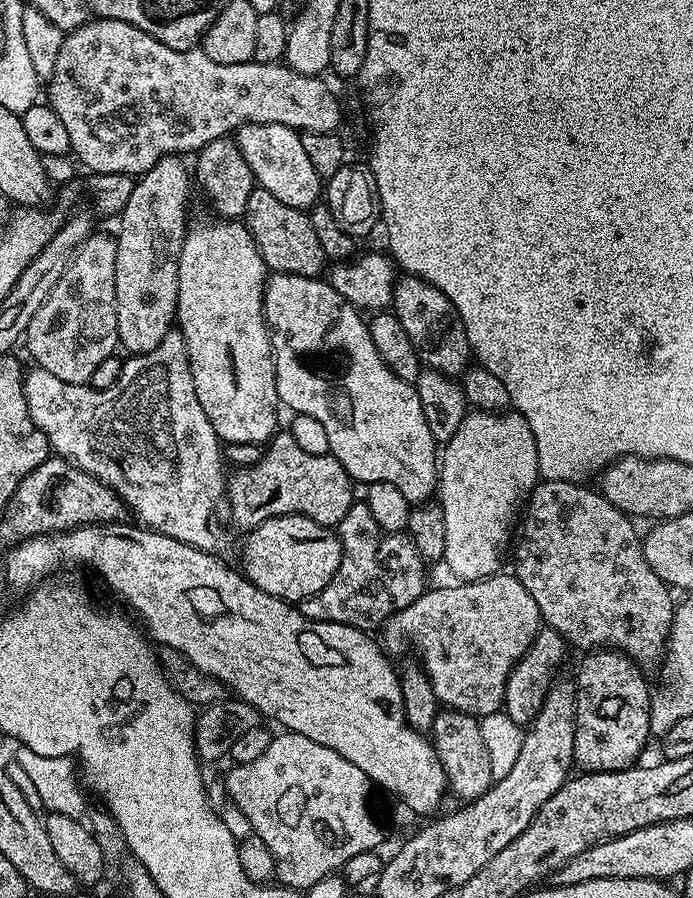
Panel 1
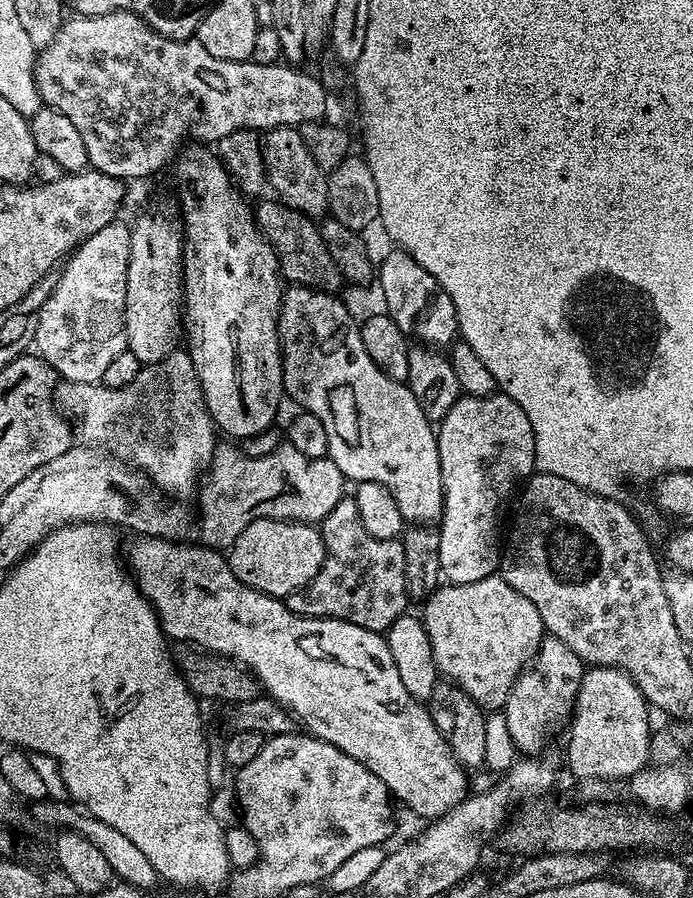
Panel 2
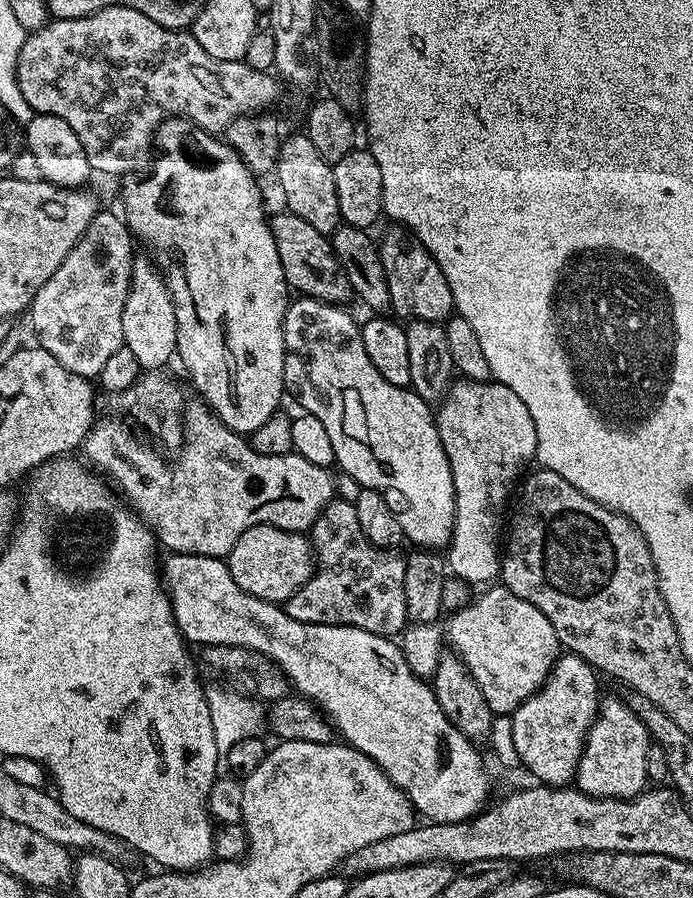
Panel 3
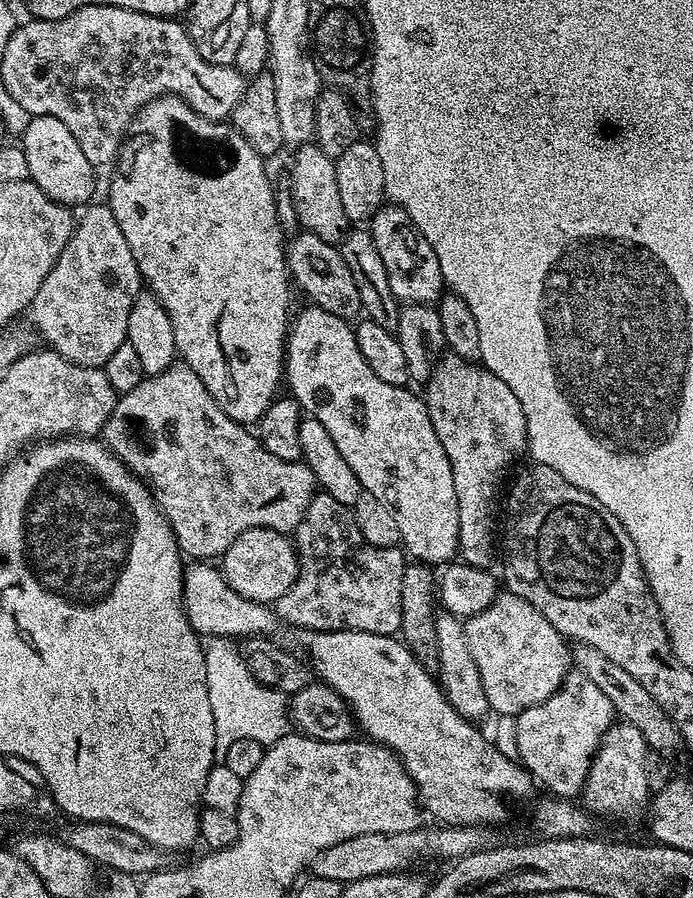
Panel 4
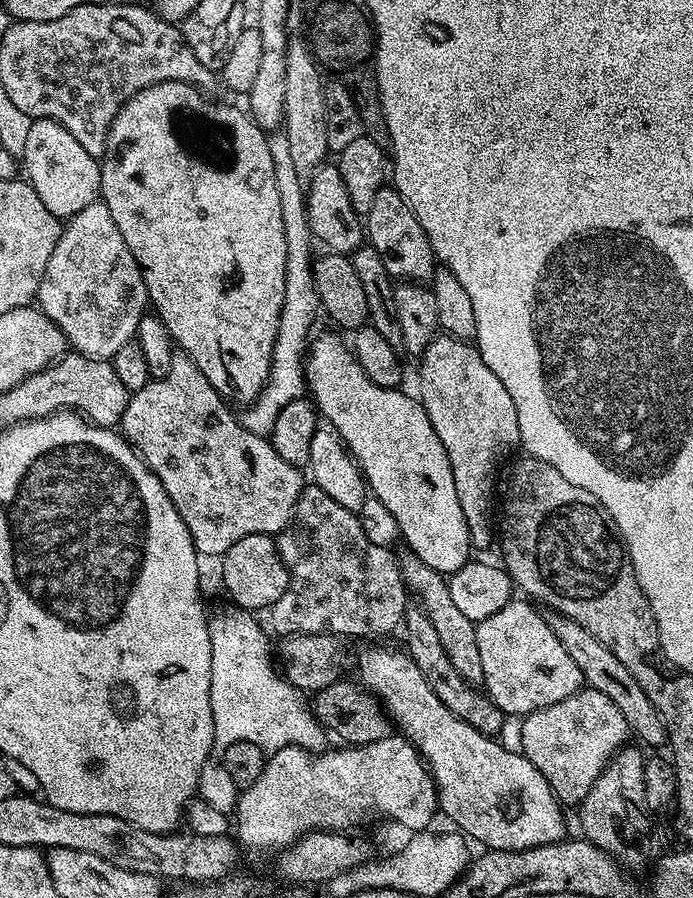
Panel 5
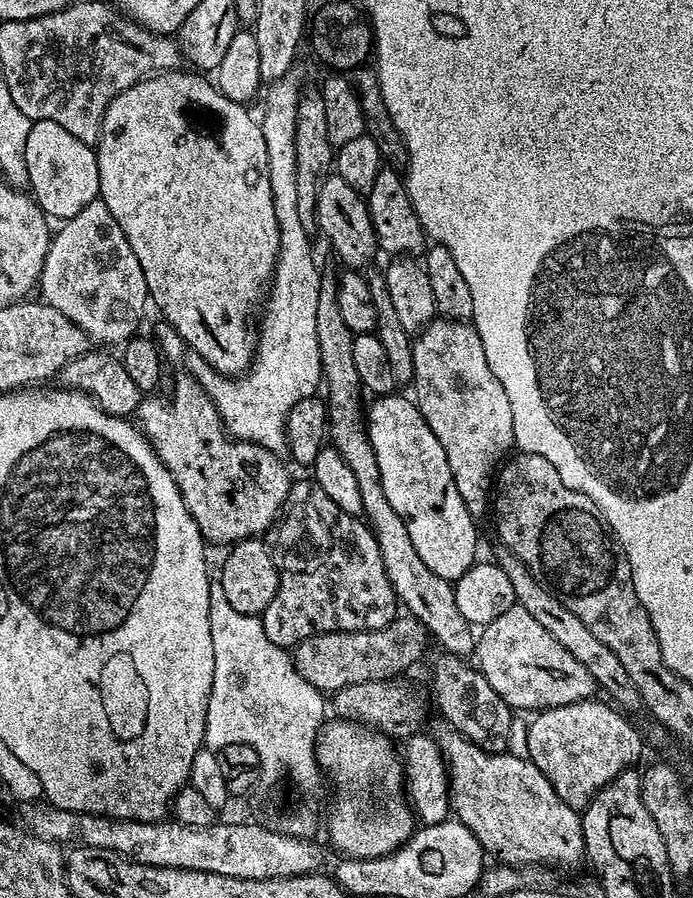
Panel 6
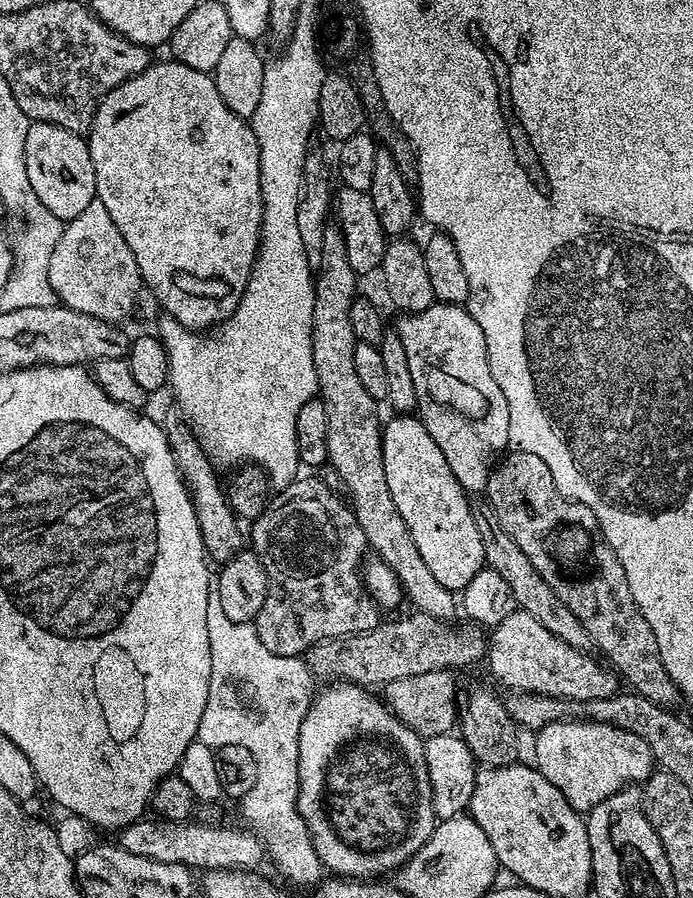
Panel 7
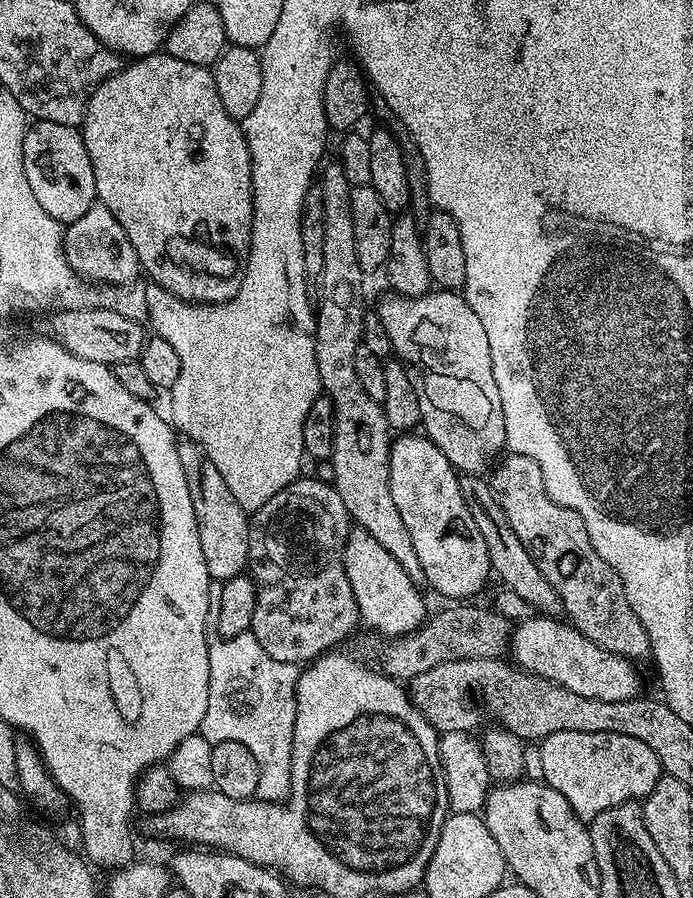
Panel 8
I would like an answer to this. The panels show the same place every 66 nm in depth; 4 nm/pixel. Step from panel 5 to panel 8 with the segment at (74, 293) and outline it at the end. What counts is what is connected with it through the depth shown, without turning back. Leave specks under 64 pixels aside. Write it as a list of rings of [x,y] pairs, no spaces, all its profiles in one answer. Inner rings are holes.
[[[94,203],[82,218],[64,229],[64,257],[76,275],[85,282],[101,280],[104,286],[121,286],[133,283],[136,275],[141,275],[140,259],[126,238],[126,230],[122,230],[122,222],[110,214],[110,210],[102,203]]]

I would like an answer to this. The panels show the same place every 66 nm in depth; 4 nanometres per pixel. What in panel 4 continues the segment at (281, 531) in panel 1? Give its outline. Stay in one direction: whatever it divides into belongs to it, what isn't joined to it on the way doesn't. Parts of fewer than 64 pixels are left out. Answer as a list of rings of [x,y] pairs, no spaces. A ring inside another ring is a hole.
[[[269,528],[246,530],[234,538],[230,550],[222,557],[224,580],[242,598],[250,598],[255,604],[275,605],[294,586],[300,573],[300,561],[296,554],[295,543],[285,533]]]

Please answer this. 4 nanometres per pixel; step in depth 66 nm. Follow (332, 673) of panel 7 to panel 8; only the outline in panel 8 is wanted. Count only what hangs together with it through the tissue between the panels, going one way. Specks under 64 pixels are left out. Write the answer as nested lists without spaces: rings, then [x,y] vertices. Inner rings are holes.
[[[460,602],[455,606],[448,607],[452,608],[444,608],[441,612],[434,613],[433,616],[431,613],[419,628],[404,636],[381,639],[379,641],[381,643],[380,649],[376,652],[377,662],[375,661],[379,671],[392,677],[393,680],[410,682],[418,674],[422,674],[426,670],[434,670],[434,666],[438,666],[442,662],[454,662],[466,658],[490,658],[491,656],[500,658],[505,655],[514,631],[512,620],[505,617],[499,610],[491,612],[488,608],[475,608],[472,602]]]

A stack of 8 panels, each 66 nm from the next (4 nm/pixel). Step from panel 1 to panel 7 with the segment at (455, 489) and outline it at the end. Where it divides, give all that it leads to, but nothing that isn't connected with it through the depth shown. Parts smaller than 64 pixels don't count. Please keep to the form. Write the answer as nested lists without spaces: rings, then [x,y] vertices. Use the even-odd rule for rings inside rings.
[[[434,302],[426,310],[399,318],[394,330],[402,338],[402,350],[410,362],[418,419],[446,454],[446,462],[465,492],[483,493],[510,438],[510,410],[494,374],[490,374],[486,334],[467,307],[458,304]]]

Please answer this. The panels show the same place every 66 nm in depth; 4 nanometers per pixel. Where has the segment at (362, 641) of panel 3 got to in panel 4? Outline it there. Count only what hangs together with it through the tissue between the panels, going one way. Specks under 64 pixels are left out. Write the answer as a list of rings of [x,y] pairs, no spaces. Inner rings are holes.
[[[192,562],[184,570],[184,613],[192,629],[201,637],[211,638],[225,636],[231,638],[256,638],[268,634],[278,617],[269,605],[255,604],[250,598],[242,598],[238,590],[234,590],[224,580],[223,571],[208,562]],[[304,632],[304,648],[308,651],[307,659],[310,661],[310,668],[313,673],[316,672],[323,683],[333,688],[343,700],[345,700],[352,709],[352,715],[358,725],[359,731],[363,733],[367,739],[377,743],[385,744],[391,748],[393,752],[399,756],[400,761],[404,763],[404,769],[410,774],[412,781],[416,783],[416,791],[418,793],[419,803],[422,805],[423,811],[433,816],[433,821],[439,822],[444,826],[459,826],[461,824],[474,824],[477,826],[489,826],[488,824],[500,824],[508,816],[508,807],[511,806],[512,800],[520,800],[523,796],[528,796],[534,789],[534,781],[529,776],[528,771],[517,763],[516,760],[506,758],[506,754],[502,754],[496,749],[495,743],[491,739],[488,740],[479,732],[477,725],[471,720],[462,718],[462,714],[458,714],[458,710],[454,710],[454,706],[450,706],[450,702],[446,698],[446,694],[440,688],[439,679],[424,665],[416,661],[416,656],[404,643],[403,639],[397,638],[395,635],[383,636],[382,634],[370,634],[369,632]]]

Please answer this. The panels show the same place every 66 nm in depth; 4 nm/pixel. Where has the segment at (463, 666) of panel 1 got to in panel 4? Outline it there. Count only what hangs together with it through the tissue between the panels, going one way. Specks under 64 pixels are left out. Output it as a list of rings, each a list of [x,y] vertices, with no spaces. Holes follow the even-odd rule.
[[[504,590],[499,593],[492,605],[487,606],[481,613],[474,614],[464,620],[466,642],[470,642],[470,654],[474,654],[474,662],[478,665],[478,674],[482,674],[482,690],[486,690],[489,709],[497,717],[514,716],[530,710],[538,702],[550,698],[562,686],[566,674],[570,670],[570,644],[560,631],[530,602],[518,598],[514,593]]]

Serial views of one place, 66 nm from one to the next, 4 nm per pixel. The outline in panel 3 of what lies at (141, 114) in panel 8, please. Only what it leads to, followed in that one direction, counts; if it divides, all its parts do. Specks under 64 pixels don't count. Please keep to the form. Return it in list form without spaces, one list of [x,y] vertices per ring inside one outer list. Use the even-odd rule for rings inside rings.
[[[174,116],[171,120],[166,120],[160,125],[160,130],[158,133],[158,155],[155,157],[155,160],[151,165],[151,168],[153,167],[152,173],[150,173],[145,180],[140,180],[137,182],[137,184],[132,184],[125,190],[124,209],[122,209],[124,222],[128,225],[128,231],[132,233],[133,237],[135,237],[139,243],[141,240],[141,242],[144,243],[150,251],[152,251],[152,253],[150,253],[151,259],[154,261],[156,267],[164,273],[164,281],[170,290],[172,301],[176,307],[176,321],[178,322],[176,356],[178,357],[178,360],[181,360],[181,362],[184,363],[185,370],[192,375],[192,384],[198,391],[200,391],[199,399],[203,401],[203,403],[207,404],[209,408],[211,408],[212,413],[215,414],[215,416],[218,417],[218,419],[225,424],[227,428],[241,434],[250,434],[254,430],[258,430],[258,426],[262,426],[262,422],[266,422],[266,418],[277,415],[279,408],[276,407],[279,406],[280,399],[282,399],[283,396],[286,396],[286,385],[284,382],[284,315],[286,314],[286,310],[288,309],[288,305],[290,303],[290,289],[288,287],[288,283],[286,282],[286,278],[282,274],[282,262],[278,262],[278,246],[274,242],[274,234],[272,233],[269,213],[264,213],[264,200],[262,197],[260,197],[259,186],[256,185],[257,177],[250,169],[248,169],[247,166],[244,165],[244,159],[240,157],[231,146],[228,145],[227,140],[221,138],[219,135],[206,131],[205,128],[198,127],[193,120],[186,120],[183,116]]]

